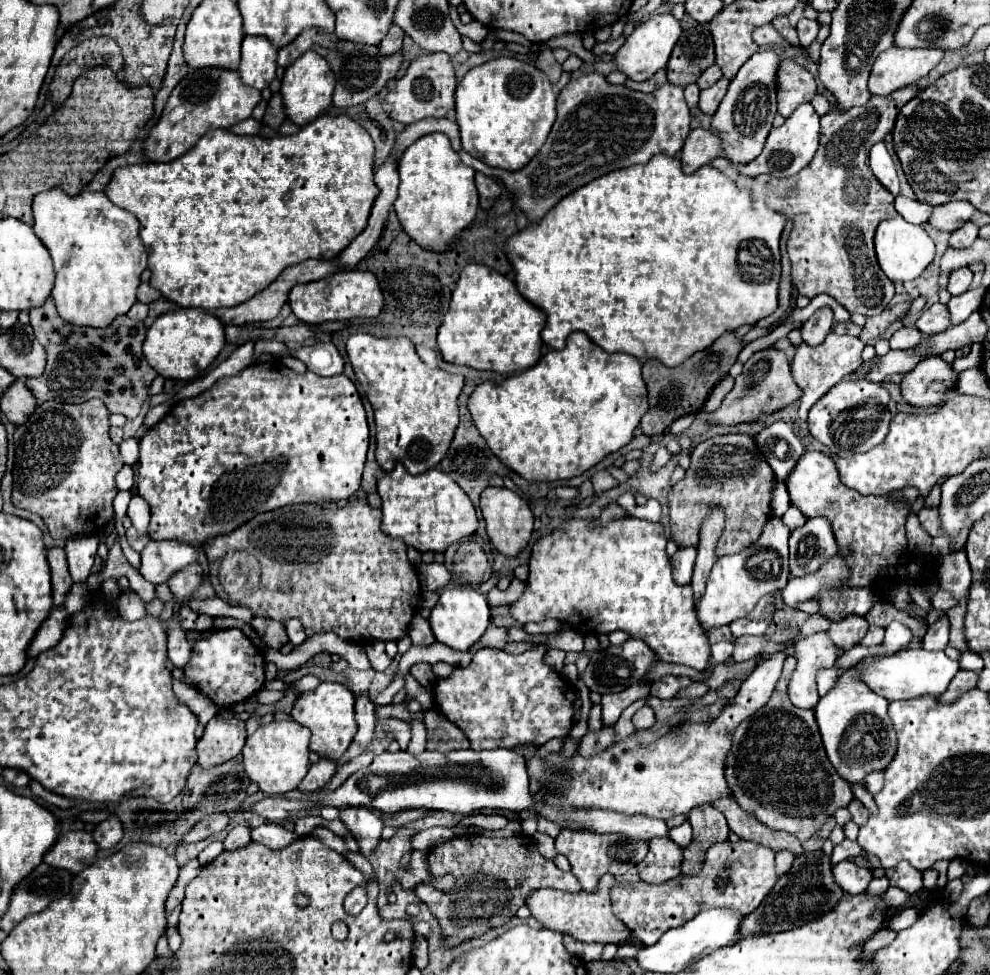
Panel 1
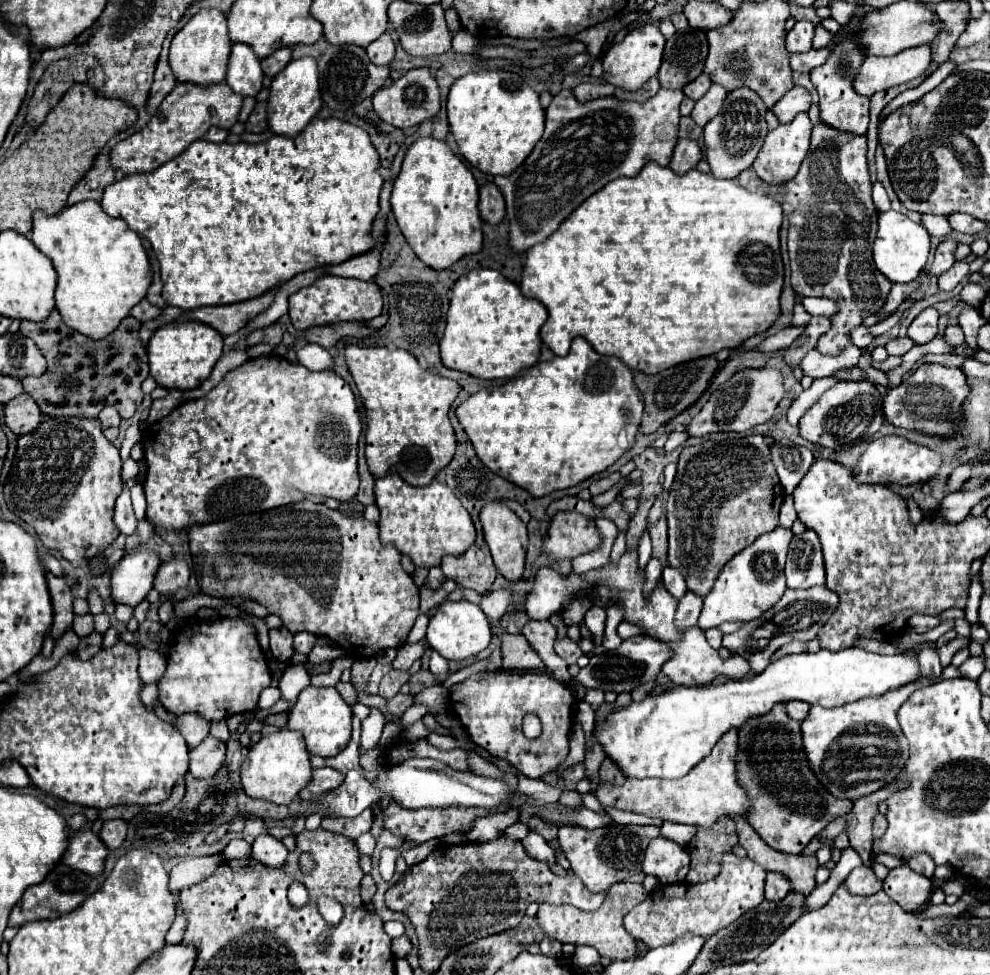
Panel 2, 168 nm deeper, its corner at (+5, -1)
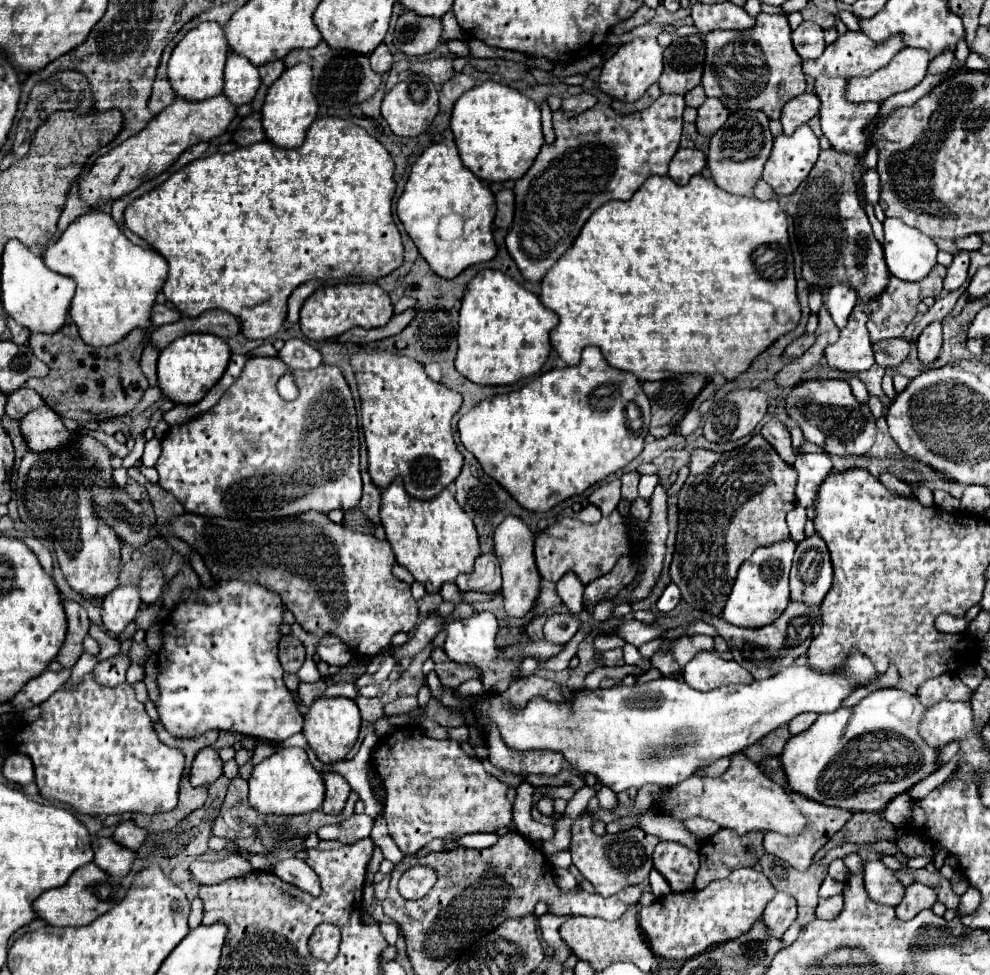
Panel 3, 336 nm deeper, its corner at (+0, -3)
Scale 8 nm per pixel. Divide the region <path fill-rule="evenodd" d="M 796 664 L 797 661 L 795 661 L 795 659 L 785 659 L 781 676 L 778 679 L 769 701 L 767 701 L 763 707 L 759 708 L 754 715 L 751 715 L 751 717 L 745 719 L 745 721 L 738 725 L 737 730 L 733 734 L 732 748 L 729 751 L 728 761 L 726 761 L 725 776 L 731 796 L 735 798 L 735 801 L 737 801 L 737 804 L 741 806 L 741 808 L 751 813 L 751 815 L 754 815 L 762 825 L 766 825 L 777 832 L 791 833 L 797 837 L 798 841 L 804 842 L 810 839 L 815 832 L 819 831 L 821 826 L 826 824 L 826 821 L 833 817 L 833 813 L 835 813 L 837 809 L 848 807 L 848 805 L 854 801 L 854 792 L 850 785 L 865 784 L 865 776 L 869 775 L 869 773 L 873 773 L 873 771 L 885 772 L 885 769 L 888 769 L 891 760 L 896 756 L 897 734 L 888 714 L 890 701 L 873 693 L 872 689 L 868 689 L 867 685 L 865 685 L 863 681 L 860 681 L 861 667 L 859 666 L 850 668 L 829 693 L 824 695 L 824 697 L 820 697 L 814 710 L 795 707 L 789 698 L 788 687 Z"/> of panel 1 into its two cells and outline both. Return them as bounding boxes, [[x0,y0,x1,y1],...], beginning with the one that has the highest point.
[[725,659,854,842],[814,666,897,785]]

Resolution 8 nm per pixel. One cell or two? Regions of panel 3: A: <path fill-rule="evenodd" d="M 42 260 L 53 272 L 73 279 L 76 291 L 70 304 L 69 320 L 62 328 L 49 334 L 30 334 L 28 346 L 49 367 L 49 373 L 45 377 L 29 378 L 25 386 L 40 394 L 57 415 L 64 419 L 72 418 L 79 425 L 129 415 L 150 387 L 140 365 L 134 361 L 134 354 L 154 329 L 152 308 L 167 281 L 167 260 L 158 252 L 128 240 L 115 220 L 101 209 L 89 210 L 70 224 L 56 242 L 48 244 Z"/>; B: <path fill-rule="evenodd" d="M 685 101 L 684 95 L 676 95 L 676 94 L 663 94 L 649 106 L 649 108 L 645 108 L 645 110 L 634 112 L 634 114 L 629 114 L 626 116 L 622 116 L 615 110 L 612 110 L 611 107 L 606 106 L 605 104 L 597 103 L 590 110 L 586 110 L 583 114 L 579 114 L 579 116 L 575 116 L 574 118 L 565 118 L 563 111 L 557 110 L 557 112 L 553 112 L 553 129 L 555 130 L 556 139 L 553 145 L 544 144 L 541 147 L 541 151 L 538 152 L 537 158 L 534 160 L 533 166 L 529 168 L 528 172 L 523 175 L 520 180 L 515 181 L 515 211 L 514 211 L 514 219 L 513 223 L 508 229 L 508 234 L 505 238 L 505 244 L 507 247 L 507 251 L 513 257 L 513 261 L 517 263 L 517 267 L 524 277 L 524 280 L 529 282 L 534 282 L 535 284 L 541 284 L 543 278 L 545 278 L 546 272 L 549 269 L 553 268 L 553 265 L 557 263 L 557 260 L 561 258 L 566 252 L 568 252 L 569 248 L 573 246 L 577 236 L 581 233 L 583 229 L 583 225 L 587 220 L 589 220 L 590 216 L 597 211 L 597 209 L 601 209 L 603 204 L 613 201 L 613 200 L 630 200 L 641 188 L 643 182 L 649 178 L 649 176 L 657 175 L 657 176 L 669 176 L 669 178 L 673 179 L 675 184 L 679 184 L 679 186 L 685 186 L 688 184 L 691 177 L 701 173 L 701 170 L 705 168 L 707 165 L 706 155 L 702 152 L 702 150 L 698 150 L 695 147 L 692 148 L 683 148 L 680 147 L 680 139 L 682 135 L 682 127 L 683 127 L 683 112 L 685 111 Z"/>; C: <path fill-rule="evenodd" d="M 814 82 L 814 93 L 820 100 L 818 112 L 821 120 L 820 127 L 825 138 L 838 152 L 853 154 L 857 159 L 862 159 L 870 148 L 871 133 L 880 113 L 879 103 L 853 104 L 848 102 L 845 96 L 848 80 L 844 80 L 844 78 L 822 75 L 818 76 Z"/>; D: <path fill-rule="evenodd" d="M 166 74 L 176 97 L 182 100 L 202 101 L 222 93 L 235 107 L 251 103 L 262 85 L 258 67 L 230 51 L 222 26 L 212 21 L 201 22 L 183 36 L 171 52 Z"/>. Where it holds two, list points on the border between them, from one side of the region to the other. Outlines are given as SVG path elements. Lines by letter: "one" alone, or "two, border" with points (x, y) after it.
A: two, border (69, 320), (75, 324), (79, 336), (93, 346), (115, 343), (134, 328), (146, 336)
B: two, border (679, 146), (668, 163), (668, 175)
C: one
D: two, border (230, 51), (225, 58), (222, 92)

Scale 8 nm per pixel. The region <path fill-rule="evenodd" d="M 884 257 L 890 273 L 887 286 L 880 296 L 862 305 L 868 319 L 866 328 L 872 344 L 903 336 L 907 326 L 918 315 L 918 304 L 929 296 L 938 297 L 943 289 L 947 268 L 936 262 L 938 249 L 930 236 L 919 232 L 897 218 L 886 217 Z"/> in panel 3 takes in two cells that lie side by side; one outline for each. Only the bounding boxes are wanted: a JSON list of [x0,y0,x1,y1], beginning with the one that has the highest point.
[[884,217,938,282],[862,264,947,344]]

